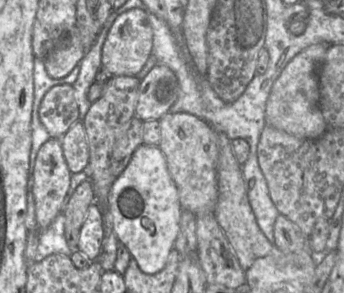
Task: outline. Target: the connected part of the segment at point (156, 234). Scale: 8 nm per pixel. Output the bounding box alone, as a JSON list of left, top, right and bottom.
[107,144,182,274]

